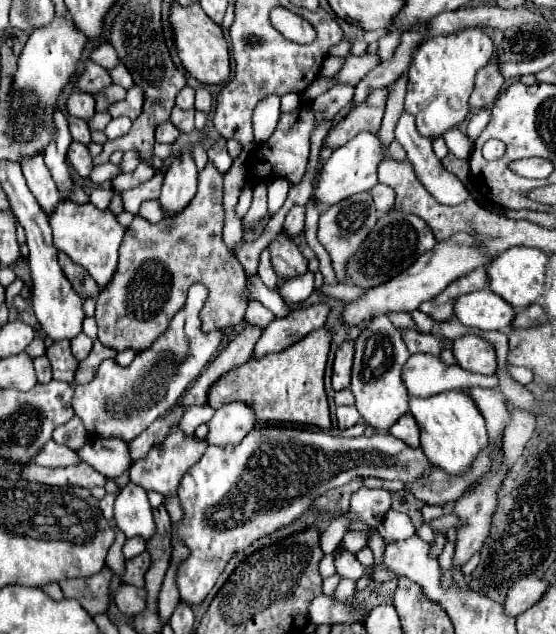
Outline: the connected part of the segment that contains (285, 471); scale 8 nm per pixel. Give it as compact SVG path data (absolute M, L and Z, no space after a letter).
M258 427L250 431L236 447L208 447L196 465L192 465L178 487L180 505L184 517L174 525L172 545L184 543L190 555L180 561L176 571L176 585L180 591L180 601L188 605L200 605L204 597L216 585L220 573L228 561L250 547L260 537L266 537L282 527L292 525L300 515L330 489L342 487L352 479L360 477L380 477L380 479L400 479L412 483L430 469L428 459L424 459L422 449L412 449L404 441L382 433L372 437L334 437L326 431L294 429L294 427Z

